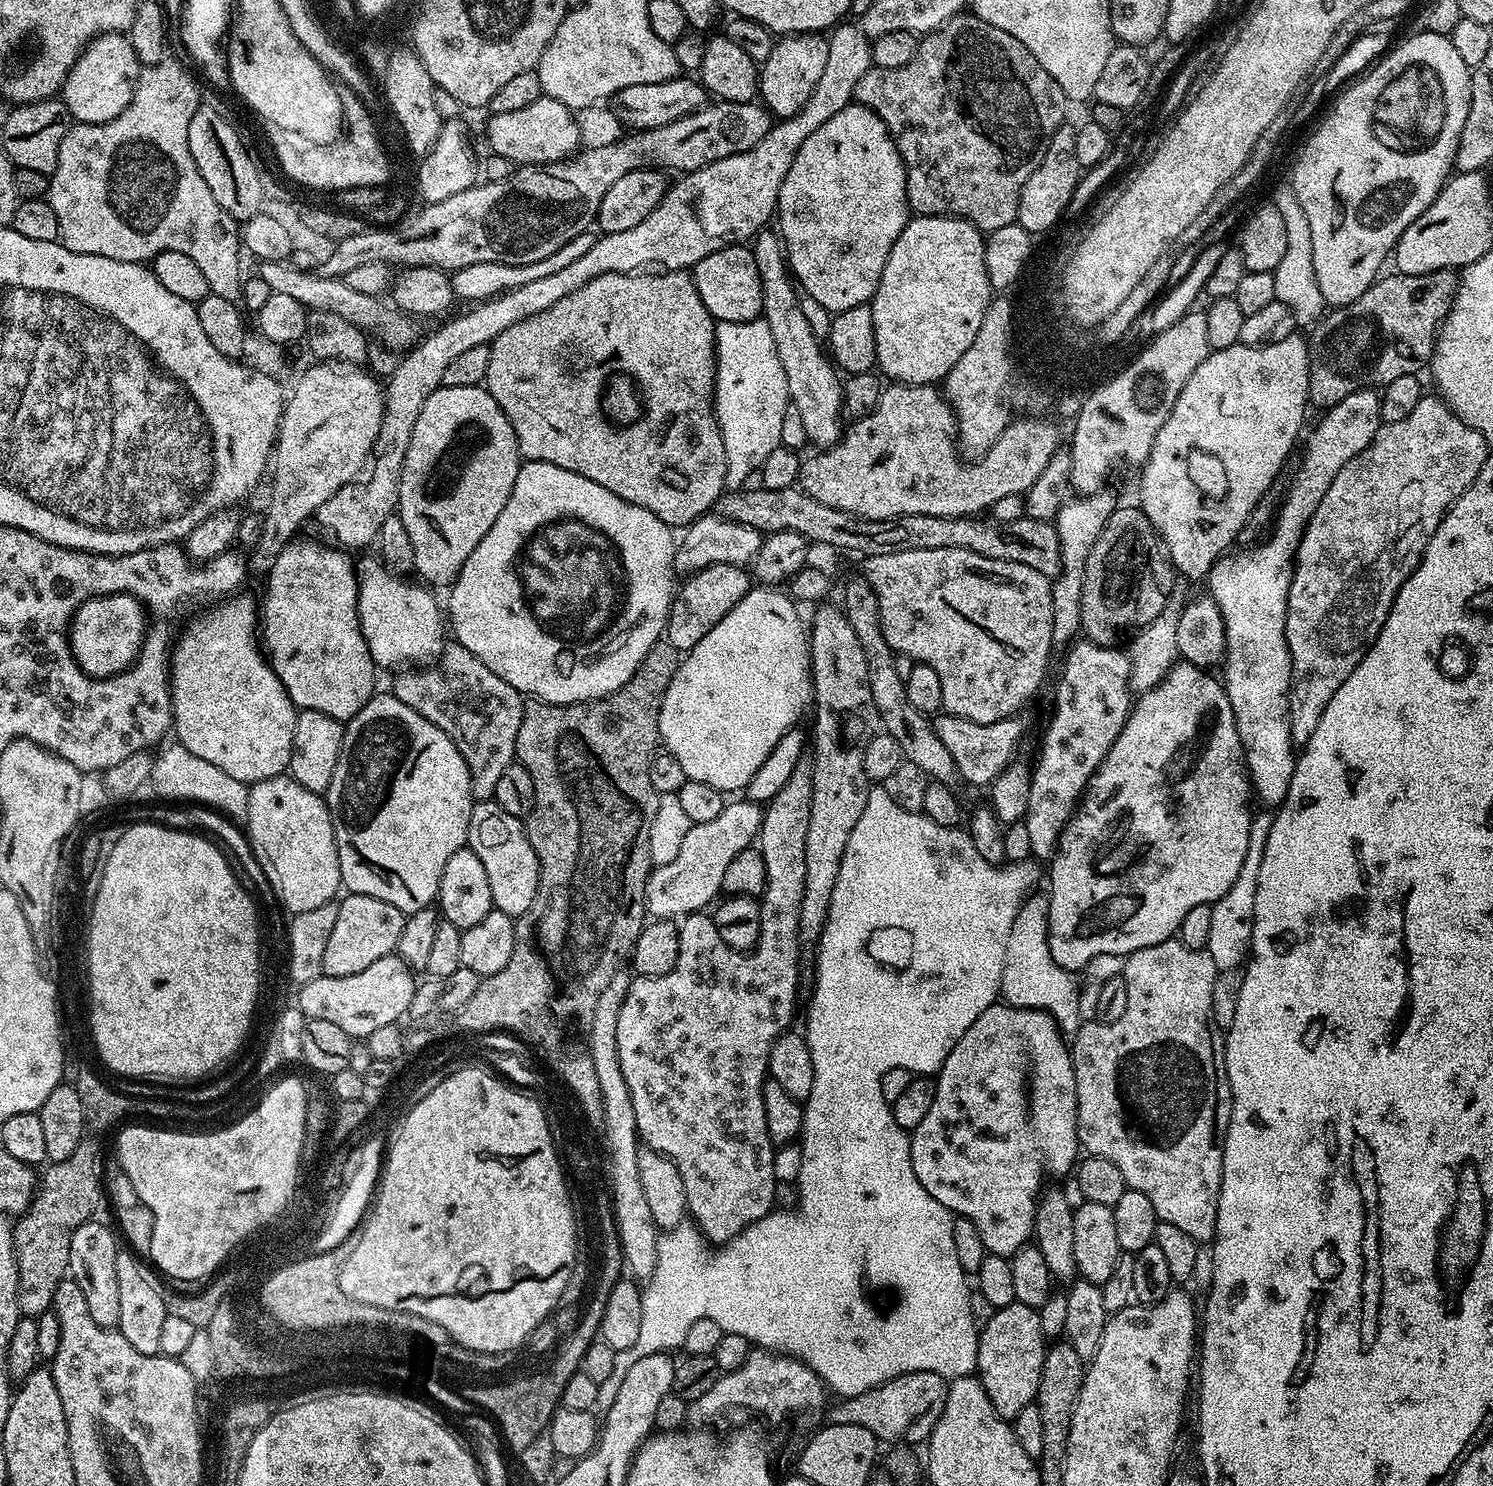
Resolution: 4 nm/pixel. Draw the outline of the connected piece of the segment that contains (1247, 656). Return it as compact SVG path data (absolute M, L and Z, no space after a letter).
M1371 388L1358 390L1342 398L1342 402L1327 409L1321 416L1324 417L1308 436L1300 469L1292 485L1287 485L1284 498L1278 505L1270 528L1272 537L1262 541L1257 548L1221 556L1206 572L1207 595L1217 604L1224 619L1224 692L1228 695L1238 738L1244 748L1251 791L1264 806L1279 806L1288 797L1298 755L1288 721L1292 663L1284 633L1296 551L1314 510L1318 510L1318 502L1322 502L1326 490L1330 490L1330 482L1338 478L1338 470L1342 470L1350 458L1362 454L1362 450L1370 446L1374 434L1378 434L1382 423L1380 392Z

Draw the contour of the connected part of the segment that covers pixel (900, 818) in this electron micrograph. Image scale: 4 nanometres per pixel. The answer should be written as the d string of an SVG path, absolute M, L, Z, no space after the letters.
M883 786L869 787L866 810L862 810L862 818L858 818L854 830L850 830L850 842L846 842L842 866L838 870L838 882L834 882L834 894L830 894L828 917L814 948L816 985L812 988L812 1001L808 1004L808 1032L806 1031L810 1058L814 1058L814 1087L810 1090L810 1098L802 1104L804 1161L798 1181L800 1207L795 1212L769 1212L715 1250L709 1247L700 1229L692 1222L679 1224L677 1228L669 1228L657 1235L658 1262L654 1266L654 1274L642 1288L642 1327L634 1346L626 1346L626 1350L616 1354L610 1378L599 1385L598 1405L601 1409L606 1410L614 1402L618 1389L622 1386L622 1378L626 1378L629 1364L639 1359L645 1349L660 1350L668 1346L664 1344L672 1343L676 1343L676 1346L683 1345L690 1326L702 1318L710 1318L711 1321L718 1322L724 1332L742 1334L742 1338L749 1341L755 1337L755 1332L772 1340L767 1341L768 1351L801 1360L806 1366L810 1366L810 1370L818 1373L825 1385L831 1391L833 1388L840 1398L862 1394L869 1389L870 1382L883 1382L910 1371L932 1370L928 1360L936 1360L936 1336L974 1338L978 1335L976 1319L970 1314L970 1280L962 1270L958 1254L954 1251L953 1213L942 1206L942 1202L926 1194L922 1182L918 1182L918 1174L914 1174L914 1166L910 1162L912 1141L905 1128L894 1122L890 1104L884 1100L882 1080L887 1071L899 1067L905 1067L913 1074L939 1073L944 1065L944 1058L950 1054L950 1050L954 1050L958 1038L962 1038L962 1034L970 1030L974 1018L978 1018L978 1014L982 1014L982 1010L986 1010L991 1004L997 1003L1002 970L1006 966L1006 942L1010 942L1010 926L1014 926L1018 910L1033 891L1032 883L1042 876L1042 872L1035 866L1037 867L1031 859L1008 862L1003 866L986 862L986 858L982 858L982 854L974 850L974 842L967 831L938 826L919 812L902 810L902 806L898 806L898 802L894 802L894 798L886 794Z

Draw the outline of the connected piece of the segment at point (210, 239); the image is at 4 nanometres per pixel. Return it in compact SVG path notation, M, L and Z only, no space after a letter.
M171 58L141 67L132 101L110 122L73 123L62 138L58 166L48 181L48 205L58 218L59 243L78 254L114 258L118 262L150 262L166 250L186 254L202 270L209 293L240 304L240 252L242 232L238 222L218 206L206 178L198 174L190 154L190 118L200 109L202 97L192 76Z

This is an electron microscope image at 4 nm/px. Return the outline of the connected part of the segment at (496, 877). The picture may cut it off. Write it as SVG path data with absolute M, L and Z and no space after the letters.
M495 799L477 800L470 814L467 847L482 858L482 866L490 882L493 909L513 918L526 914L538 890L540 863L534 854L534 846L530 846L525 821L514 814L506 814Z

